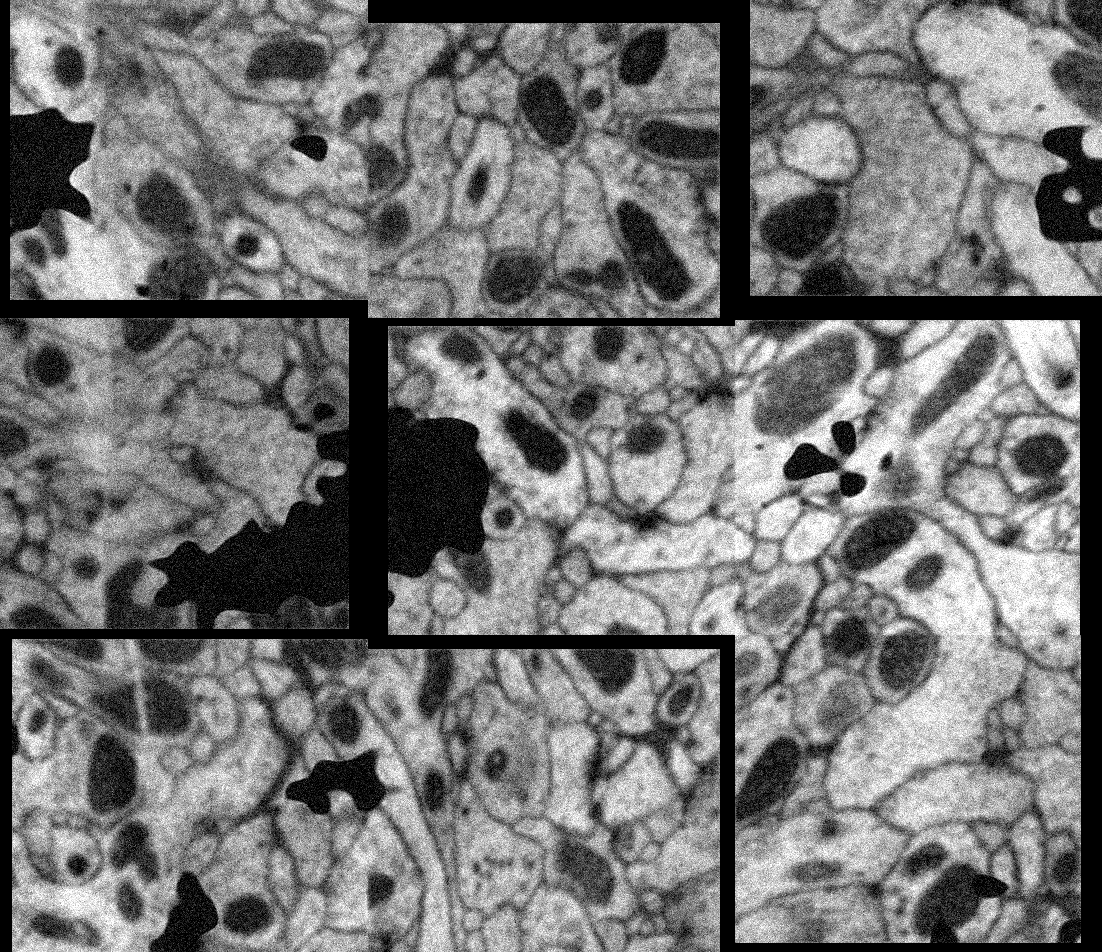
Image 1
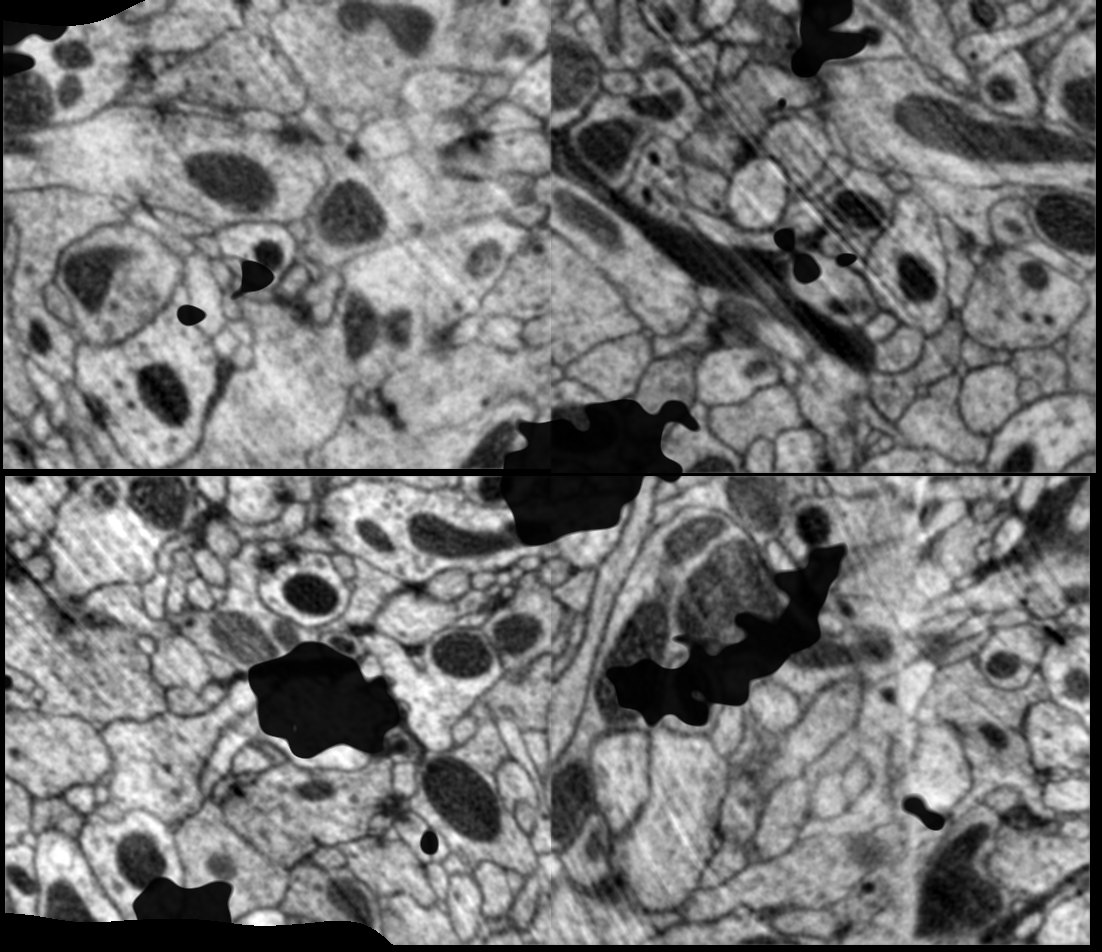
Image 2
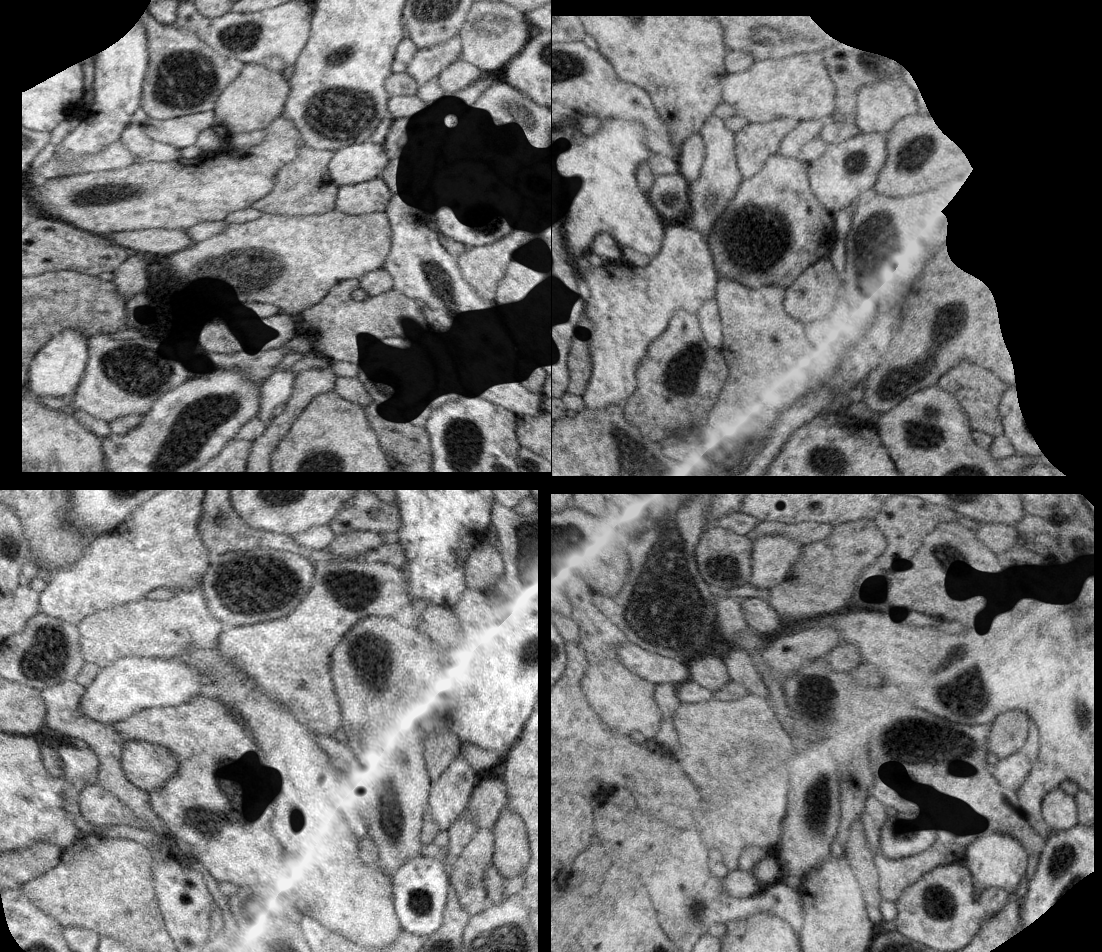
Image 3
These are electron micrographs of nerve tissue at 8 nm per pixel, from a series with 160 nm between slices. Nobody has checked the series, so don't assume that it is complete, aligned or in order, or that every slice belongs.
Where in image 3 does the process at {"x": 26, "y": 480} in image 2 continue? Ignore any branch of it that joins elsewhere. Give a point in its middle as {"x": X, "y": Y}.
{"x": 284, "y": 29}

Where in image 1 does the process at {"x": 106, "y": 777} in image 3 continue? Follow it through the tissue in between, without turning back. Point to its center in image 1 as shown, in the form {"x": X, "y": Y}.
{"x": 492, "y": 92}

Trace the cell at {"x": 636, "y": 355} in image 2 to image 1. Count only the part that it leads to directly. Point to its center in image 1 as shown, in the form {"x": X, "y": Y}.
{"x": 982, "y": 454}

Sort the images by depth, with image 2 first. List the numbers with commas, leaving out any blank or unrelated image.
2, 3, 1

